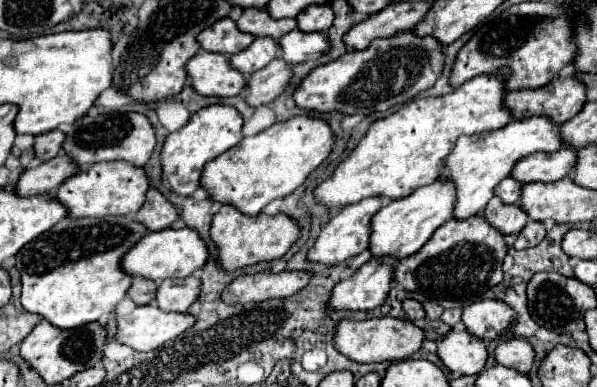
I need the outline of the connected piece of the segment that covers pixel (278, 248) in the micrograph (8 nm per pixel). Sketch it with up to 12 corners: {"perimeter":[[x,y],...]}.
{"perimeter":[[223,204],[211,238],[225,270],[281,258],[301,236],[287,214]]}

